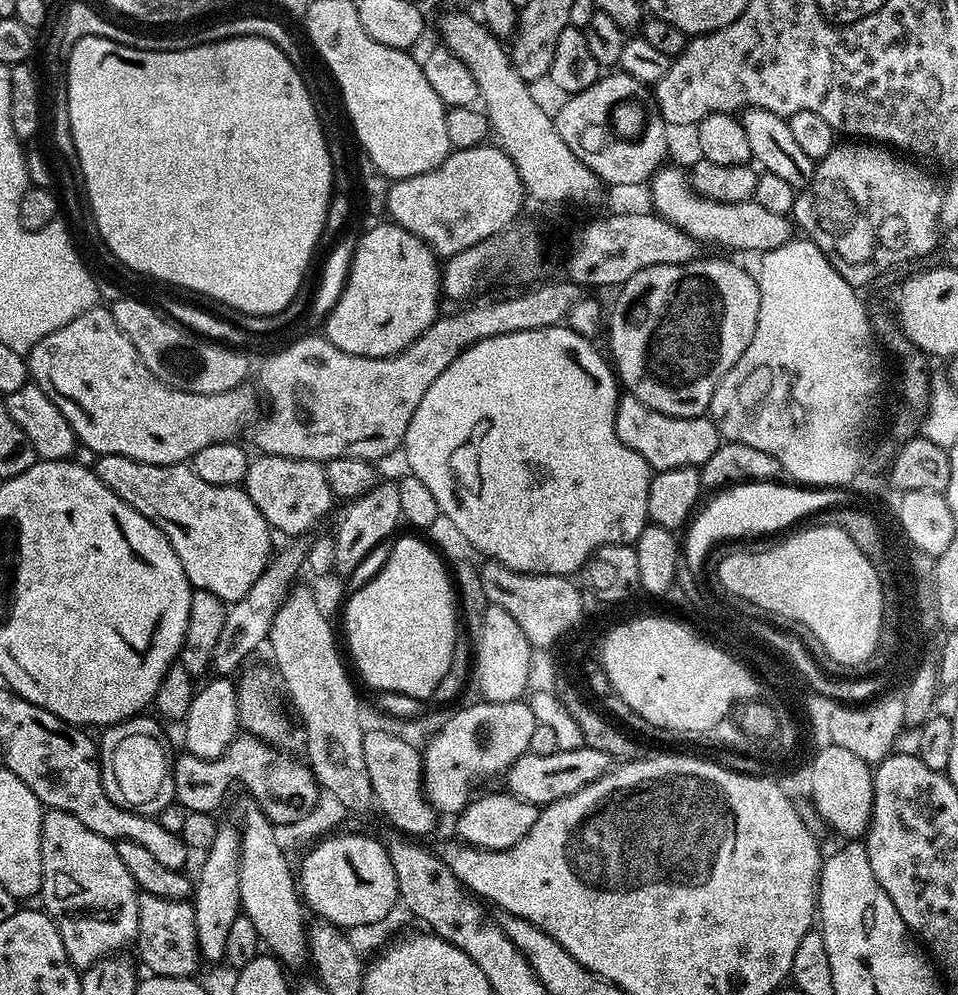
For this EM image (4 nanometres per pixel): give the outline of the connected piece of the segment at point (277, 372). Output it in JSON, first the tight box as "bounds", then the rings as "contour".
{"bounds":[252,278,582,462],"contour":[[[561,278],[561,280],[548,280],[545,282],[545,284],[540,284],[537,286],[537,288],[532,288],[529,290],[529,292],[520,292],[517,294],[517,296],[508,296],[505,298],[505,300],[492,300],[489,302],[489,304],[476,304],[473,306],[473,308],[464,308],[461,310],[461,312],[452,312],[449,314],[449,316],[441,315],[438,319],[435,320],[435,322],[428,327],[426,331],[424,331],[423,334],[419,336],[417,340],[414,341],[413,344],[410,346],[406,346],[403,348],[401,352],[398,354],[394,354],[393,356],[387,356],[386,358],[362,358],[361,356],[351,356],[350,354],[346,354],[342,350],[338,350],[338,346],[334,346],[330,343],[329,340],[327,340],[323,335],[317,334],[317,336],[304,336],[301,338],[301,340],[296,340],[293,342],[292,345],[289,346],[289,348],[284,348],[281,350],[281,352],[276,352],[273,354],[272,357],[269,358],[268,361],[265,362],[264,365],[260,368],[260,388],[259,391],[262,393],[264,391],[264,396],[266,399],[268,399],[268,413],[261,415],[259,417],[258,423],[255,425],[256,433],[253,434],[252,440],[254,443],[257,444],[258,447],[260,447],[259,451],[263,453],[263,455],[266,456],[281,456],[282,458],[298,458],[299,460],[319,460],[321,462],[327,462],[330,460],[333,460],[334,458],[358,458],[359,460],[366,460],[369,462],[380,462],[380,459],[383,458],[383,456],[388,456],[391,454],[392,451],[399,449],[401,445],[404,443],[404,435],[406,434],[406,430],[410,426],[410,418],[414,418],[414,410],[418,410],[418,402],[422,402],[422,398],[424,395],[426,395],[426,390],[430,386],[430,382],[434,382],[434,378],[438,378],[438,374],[442,374],[442,370],[446,370],[446,366],[450,366],[450,362],[454,362],[454,358],[458,358],[458,354],[460,352],[463,352],[464,349],[469,348],[471,344],[476,344],[480,340],[485,340],[486,338],[490,338],[491,336],[501,336],[502,334],[518,334],[519,332],[525,332],[526,330],[542,330],[543,328],[555,328],[557,326],[563,325],[565,321],[568,319],[568,314],[572,307],[574,306],[574,302],[578,302],[582,299],[582,288],[581,285],[575,284],[573,280],[567,279],[567,278]]]}

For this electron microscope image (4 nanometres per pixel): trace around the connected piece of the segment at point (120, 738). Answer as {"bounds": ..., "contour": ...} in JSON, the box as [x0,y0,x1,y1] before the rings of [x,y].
{"bounds":[98,714,176,818],"contour":[[[141,714],[131,720],[123,720],[121,724],[105,727],[104,737],[98,740],[98,755],[102,786],[110,802],[131,812],[156,818],[176,798],[172,777],[174,760],[171,755],[168,757],[168,748],[160,737],[161,721],[149,716]]]}

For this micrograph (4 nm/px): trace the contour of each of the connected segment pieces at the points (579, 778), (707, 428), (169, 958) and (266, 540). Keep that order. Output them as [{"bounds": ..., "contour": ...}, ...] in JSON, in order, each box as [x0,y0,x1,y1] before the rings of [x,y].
[{"bounds":[506,746,613,806],"contour":[[[587,746],[561,748],[554,754],[534,754],[527,751],[508,765],[506,791],[511,796],[522,798],[522,802],[530,802],[537,806],[553,804],[558,802],[558,798],[566,798],[582,790],[582,786],[602,778],[602,774],[606,774],[613,764],[613,757],[607,756],[602,750],[594,750]]]},{"bounds":[616,394,722,472],"contour":[[[627,394],[621,395],[616,407],[616,433],[623,444],[634,450],[634,454],[642,454],[648,467],[656,472],[675,468],[699,468],[722,443],[716,423],[707,415],[694,418],[667,416],[647,408],[641,400]]]},{"bounds":[134,896,202,977],"contour":[[[140,896],[138,902],[138,934],[134,941],[134,948],[140,951],[140,960],[154,976],[182,976],[195,977],[196,967],[202,964],[198,936],[194,926],[194,910],[188,900],[167,900],[161,896]]]},{"bounds":[94,454,274,602],"contour":[[[122,454],[96,456],[94,462],[97,478],[166,534],[193,589],[210,590],[219,600],[231,602],[258,582],[274,552],[274,532],[243,487],[210,486],[187,463],[147,464]]]}]

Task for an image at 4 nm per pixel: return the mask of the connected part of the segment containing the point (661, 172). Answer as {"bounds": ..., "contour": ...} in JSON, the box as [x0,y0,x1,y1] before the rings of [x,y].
{"bounds":[652,166,794,254],"contour":[[[661,166],[652,175],[652,204],[655,215],[666,222],[678,226],[690,238],[705,245],[717,244],[720,248],[737,248],[740,252],[756,252],[763,254],[782,246],[787,240],[793,239],[794,224],[788,216],[774,214],[763,206],[758,206],[755,200],[743,200],[737,204],[723,204],[707,200],[692,191],[685,169]]]}

